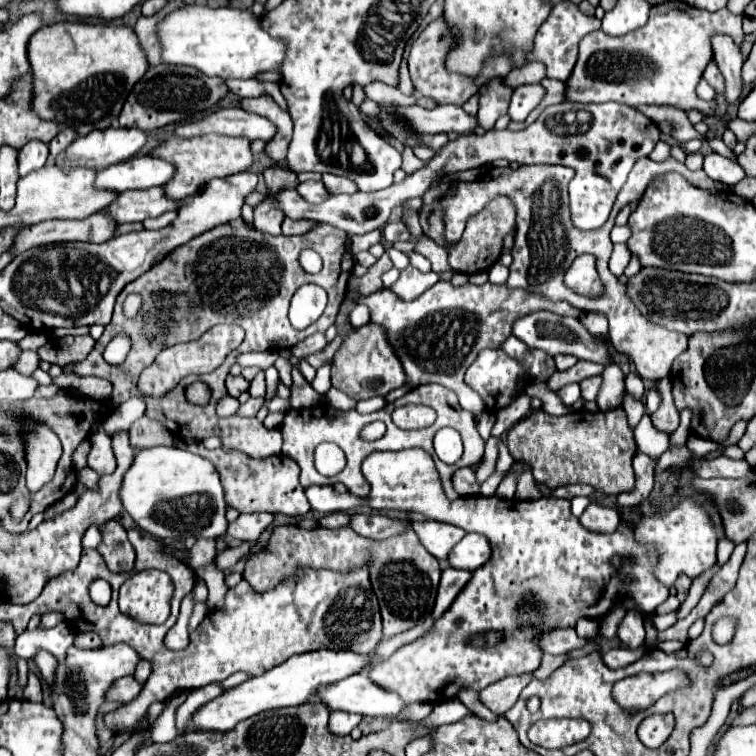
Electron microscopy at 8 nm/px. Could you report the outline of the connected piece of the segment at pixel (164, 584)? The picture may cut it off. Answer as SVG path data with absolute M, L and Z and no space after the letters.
M145 569L129 577L120 587L118 605L123 613L131 615L131 619L139 619L139 623L163 623L169 617L171 593L173 583L165 571Z

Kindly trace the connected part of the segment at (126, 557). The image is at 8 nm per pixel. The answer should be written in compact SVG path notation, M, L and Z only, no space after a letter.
M107 521L103 527L103 541L99 553L107 567L115 573L129 573L135 567L135 549L127 539L127 531L117 521Z

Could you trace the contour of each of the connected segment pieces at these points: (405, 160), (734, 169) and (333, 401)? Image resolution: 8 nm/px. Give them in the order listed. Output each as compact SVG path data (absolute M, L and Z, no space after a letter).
M407 147L402 153L402 166L401 168L407 173L411 174L416 168L422 168L425 165L423 161L418 159L411 148Z
M711 153L705 157L705 165L703 165L703 171L713 179L713 181L719 181L719 183L725 183L729 187L737 185L743 177L745 177L745 171L739 167L737 161L729 161L717 153Z
M331 389L327 395L325 395L325 399L327 399L327 403L331 405L331 407L335 407L335 409L349 409L349 407L355 407L355 399L351 399L347 393L343 393L343 391L339 391L339 389Z

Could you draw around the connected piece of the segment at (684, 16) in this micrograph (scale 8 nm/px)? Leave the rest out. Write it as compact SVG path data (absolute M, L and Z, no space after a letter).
M665 1L651 7L651 17L645 27L635 29L621 37L609 37L603 31L593 31L591 35L585 35L579 43L579 59L575 63L575 69L571 73L571 79L567 79L567 101L573 103L605 103L605 101L619 101L629 107L639 105L673 105L683 111L699 109L705 117L715 117L717 103L707 103L697 97L695 89L697 83L707 67L707 63L713 59L711 49L711 35L713 33L725 33L735 39L737 45L743 41L743 29L741 29L741 17L731 15L727 9L709 13L703 9L695 9L687 5L685 1Z

